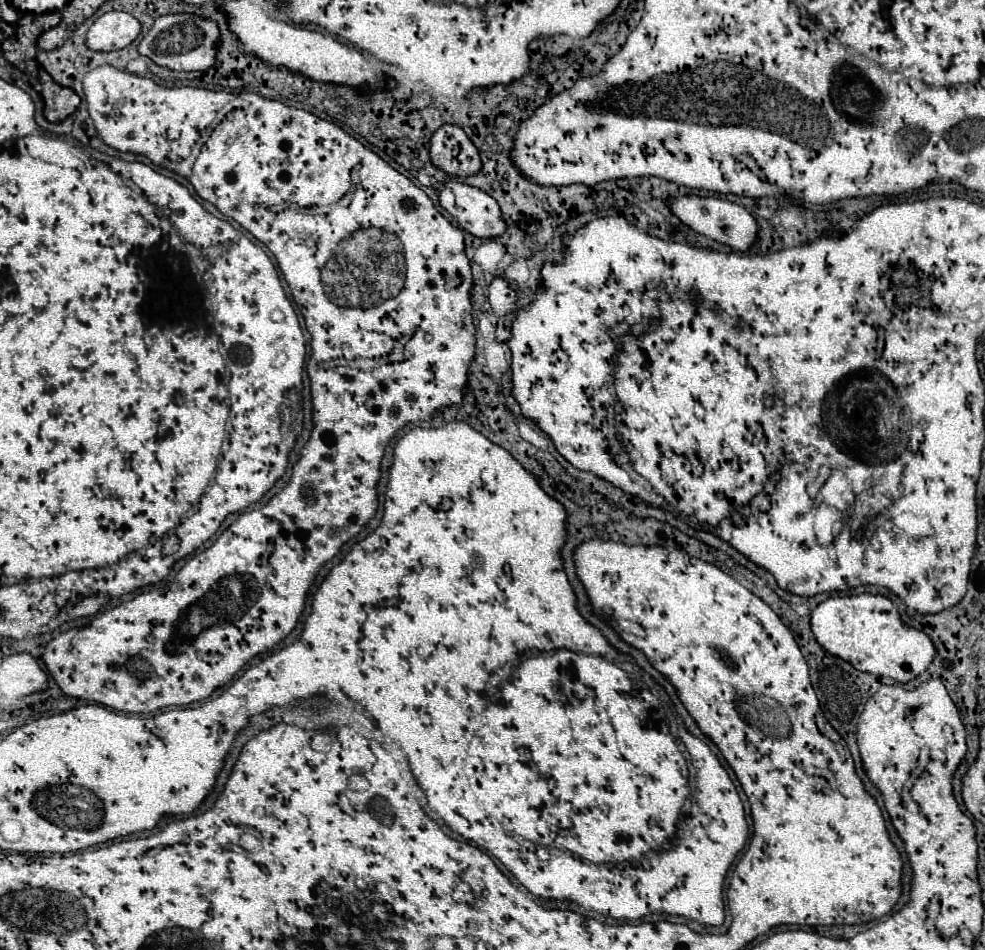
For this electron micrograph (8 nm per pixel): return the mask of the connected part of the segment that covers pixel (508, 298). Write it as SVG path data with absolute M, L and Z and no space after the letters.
M496 277L492 283L486 285L486 297L496 315L508 315L516 303L516 293L502 277Z

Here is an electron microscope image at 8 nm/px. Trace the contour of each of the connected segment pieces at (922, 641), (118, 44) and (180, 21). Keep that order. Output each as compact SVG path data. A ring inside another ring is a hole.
M842 595L830 597L810 613L816 641L832 655L848 661L858 671L884 675L908 683L928 669L934 659L934 643L922 629L902 625L894 603L884 595Z
M124 11L100 15L88 29L86 45L92 51L116 51L130 45L140 35L140 23Z
M172 13L154 21L150 31L140 39L138 51L156 65L168 67L172 71L206 71L216 61L216 41L216 25L206 25L204 19L194 19L194 15L188 13Z

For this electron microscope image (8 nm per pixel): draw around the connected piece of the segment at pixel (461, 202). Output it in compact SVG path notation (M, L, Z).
M446 181L438 201L458 221L458 227L474 237L500 236L507 228L496 199L472 185Z

